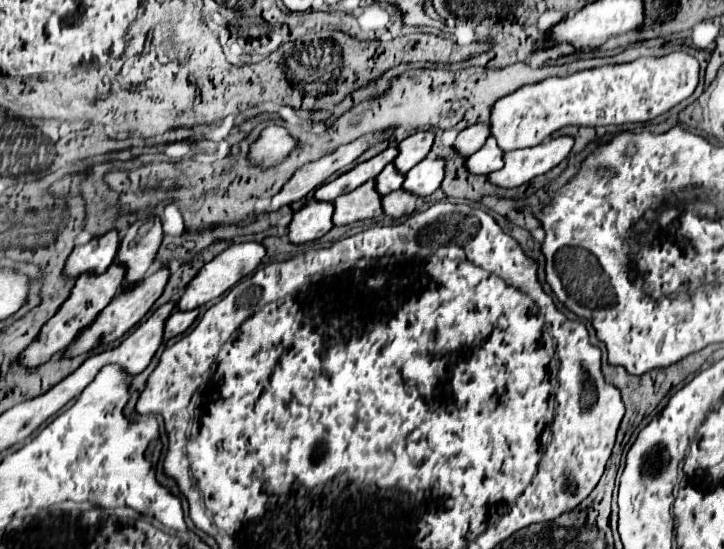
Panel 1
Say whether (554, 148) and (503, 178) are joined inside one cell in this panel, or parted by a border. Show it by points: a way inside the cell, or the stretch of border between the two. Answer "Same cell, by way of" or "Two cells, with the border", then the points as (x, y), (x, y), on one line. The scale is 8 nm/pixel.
Same cell, by way of (532, 160), (519, 172)

